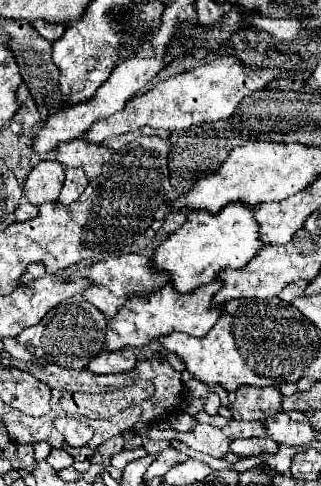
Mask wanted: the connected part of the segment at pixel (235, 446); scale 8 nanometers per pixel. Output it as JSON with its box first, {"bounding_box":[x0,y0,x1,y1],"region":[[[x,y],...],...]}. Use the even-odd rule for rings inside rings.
{"bounding_box":[230,437,278,457],"region":[[[260,437],[260,439],[234,439],[230,443],[230,451],[236,453],[236,455],[242,455],[242,457],[248,457],[248,455],[262,455],[262,453],[268,453],[268,455],[274,455],[278,451],[278,443],[276,441],[270,441],[268,437]]]}

